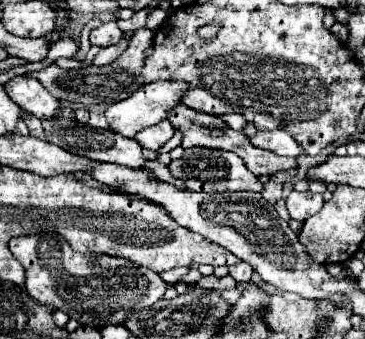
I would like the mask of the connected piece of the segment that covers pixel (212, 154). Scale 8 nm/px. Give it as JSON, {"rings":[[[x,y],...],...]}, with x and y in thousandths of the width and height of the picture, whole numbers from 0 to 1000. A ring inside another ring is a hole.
{"rings":[[[523,434],[507,440],[501,463],[463,481],[463,504],[474,522],[490,522],[512,534],[523,563],[721,563],[721,540],[671,493],[666,469],[655,457],[638,457],[627,445],[595,445],[595,440],[562,440],[562,434]]]}

